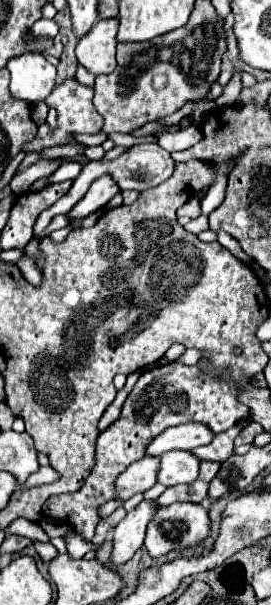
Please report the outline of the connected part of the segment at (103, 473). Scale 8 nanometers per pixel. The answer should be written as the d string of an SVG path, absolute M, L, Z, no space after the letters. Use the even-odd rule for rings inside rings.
M199 359L195 365L183 365L173 361L169 365L155 365L141 373L131 395L127 397L119 419L99 435L97 459L85 485L69 495L55 495L43 505L43 515L59 519L79 529L77 533L91 543L95 527L99 523L99 507L111 499L117 499L115 479L137 459L145 455L147 445L171 425L199 421L221 433L235 427L239 421L249 417L247 405L239 403L243 385L231 379L227 369L215 371L209 359Z

